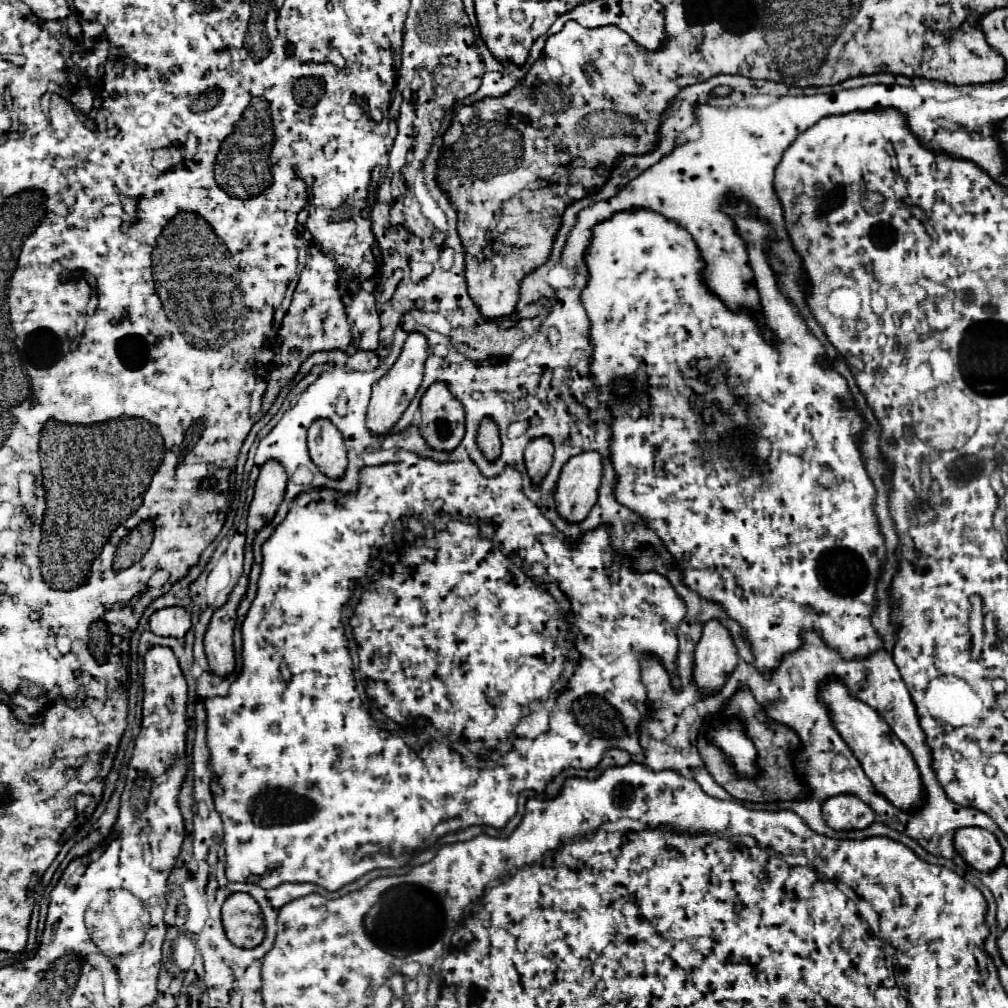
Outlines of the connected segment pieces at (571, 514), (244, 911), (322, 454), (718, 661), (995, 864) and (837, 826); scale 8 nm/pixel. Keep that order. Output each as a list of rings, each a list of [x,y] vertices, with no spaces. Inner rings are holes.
[[[582,452],[570,458],[558,478],[554,498],[556,510],[566,522],[582,522],[596,504],[602,478],[602,460],[598,452]]]
[[[232,894],[222,906],[222,922],[228,940],[238,948],[256,948],[264,940],[264,916],[250,894]]]
[[[320,418],[308,430],[308,452],[318,470],[328,478],[342,478],[348,466],[346,446],[336,426]]]
[[[716,620],[706,622],[694,650],[692,672],[692,682],[696,682],[700,694],[716,694],[716,690],[722,690],[736,664],[738,654],[728,630]]]
[[[960,828],[954,836],[956,852],[978,872],[990,874],[1000,868],[1002,862],[1002,846],[998,838],[984,828]]]
[[[840,794],[822,804],[822,816],[834,830],[864,830],[874,824],[874,810],[856,796]]]

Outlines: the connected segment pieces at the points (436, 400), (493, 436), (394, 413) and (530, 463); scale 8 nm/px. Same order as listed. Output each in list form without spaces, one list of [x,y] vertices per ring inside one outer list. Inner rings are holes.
[[[436,382],[424,392],[424,396],[420,398],[418,428],[420,428],[420,436],[428,442],[428,446],[438,452],[452,452],[462,442],[462,438],[464,438],[464,408],[450,394],[448,384]]]
[[[484,418],[482,424],[480,424],[480,430],[478,430],[478,448],[480,452],[486,456],[488,462],[494,462],[498,456],[500,456],[500,434],[498,434],[498,426],[490,420],[490,418]]]
[[[410,334],[404,342],[402,354],[396,360],[396,364],[390,368],[390,372],[386,376],[382,376],[374,386],[372,386],[372,400],[368,404],[368,416],[366,416],[366,426],[372,434],[376,436],[388,436],[396,422],[400,420],[400,416],[404,414],[404,410],[408,408],[408,404],[412,402],[412,398],[416,396],[420,384],[422,384],[422,370],[424,370],[424,362],[428,358],[428,344],[426,338],[422,334]]]
[[[550,438],[532,440],[532,442],[526,446],[524,464],[526,464],[528,476],[530,476],[530,480],[532,480],[532,486],[540,486],[540,478],[544,478],[544,474],[550,470],[552,454],[554,454],[554,448],[552,448]]]

